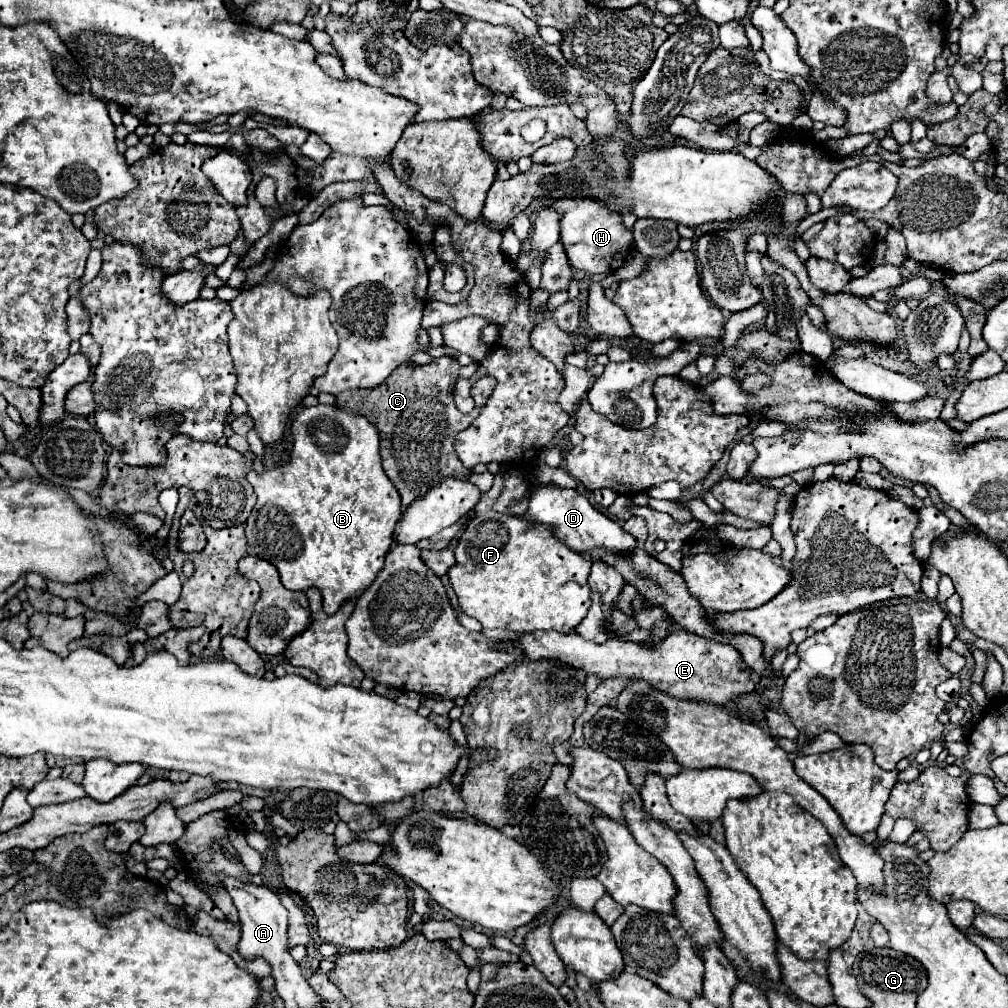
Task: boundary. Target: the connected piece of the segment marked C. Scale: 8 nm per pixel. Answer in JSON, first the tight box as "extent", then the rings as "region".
{"extent":[337,356,491,510],"region":[[[441,356],[431,364],[411,366],[401,364],[383,384],[369,390],[349,390],[337,394],[337,406],[341,410],[363,414],[369,422],[375,424],[381,436],[381,458],[383,470],[387,478],[395,484],[401,494],[403,510],[417,496],[425,494],[433,488],[441,478],[465,478],[471,474],[469,468],[463,468],[461,460],[453,450],[455,436],[467,428],[485,406],[491,394],[483,394],[481,400],[475,400],[475,410],[471,414],[463,414],[455,408],[453,396],[449,392],[449,384],[453,384],[459,376],[459,364],[455,358]]]}

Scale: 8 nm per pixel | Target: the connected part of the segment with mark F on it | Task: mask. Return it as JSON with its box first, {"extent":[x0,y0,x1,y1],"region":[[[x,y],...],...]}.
{"extent":[449,490,591,634],"region":[[[493,490],[481,494],[477,508],[483,512],[469,520],[455,548],[459,562],[449,570],[449,578],[461,610],[477,618],[483,628],[507,628],[517,634],[537,630],[567,634],[575,630],[591,606],[587,584],[591,560],[559,544],[559,538],[545,524],[491,512],[495,498]]]}

